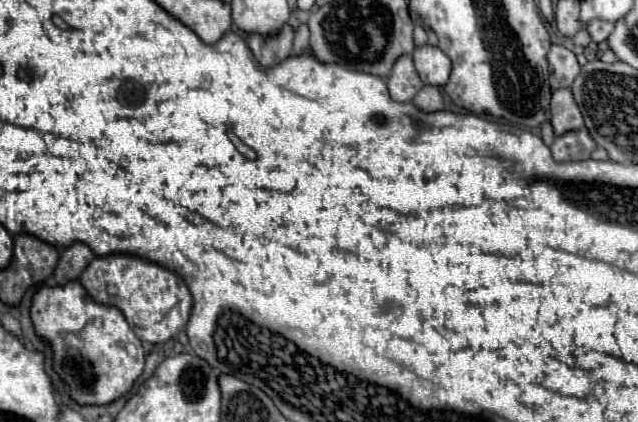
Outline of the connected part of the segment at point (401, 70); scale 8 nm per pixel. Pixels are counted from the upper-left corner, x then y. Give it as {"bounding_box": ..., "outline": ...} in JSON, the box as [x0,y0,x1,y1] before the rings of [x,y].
{"bounding_box":[387,55,423,101],"outline":[[[401,55],[401,59],[397,59],[387,79],[387,87],[389,87],[389,95],[393,101],[411,101],[417,95],[417,91],[421,91],[423,83],[409,55]]]}

